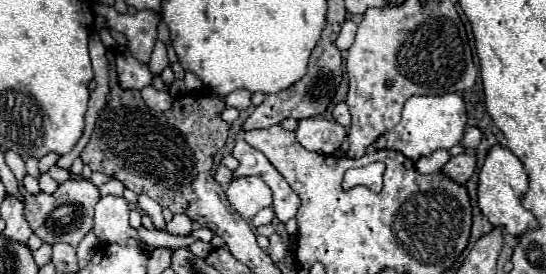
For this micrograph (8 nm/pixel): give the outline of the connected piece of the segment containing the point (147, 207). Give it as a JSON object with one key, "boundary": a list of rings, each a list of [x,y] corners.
{"boundary":[[[139,194],[137,206],[139,206],[145,214],[151,216],[151,220],[153,220],[153,224],[155,224],[157,230],[163,230],[163,228],[165,228],[165,220],[163,220],[163,216],[161,216],[161,206],[159,206],[155,200],[151,200],[147,194]]]}

